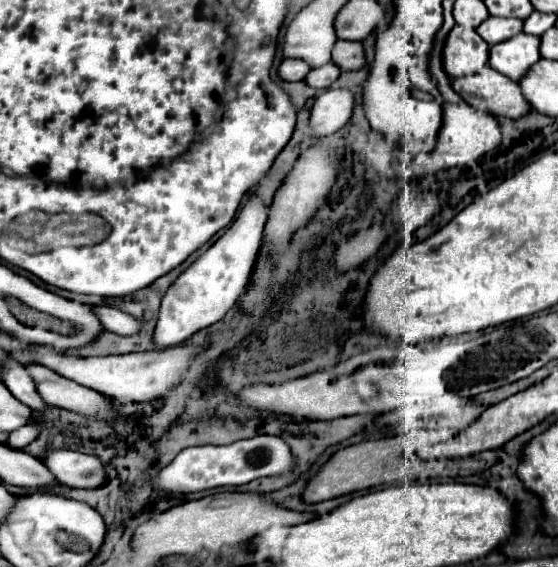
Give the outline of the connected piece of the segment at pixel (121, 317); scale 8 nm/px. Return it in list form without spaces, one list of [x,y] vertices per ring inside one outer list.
[[[93,306],[93,312],[97,314],[97,318],[101,320],[101,326],[109,332],[115,332],[119,336],[131,336],[135,332],[139,332],[141,322],[135,320],[133,316],[111,308],[111,306]]]

